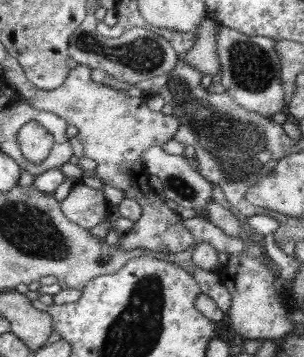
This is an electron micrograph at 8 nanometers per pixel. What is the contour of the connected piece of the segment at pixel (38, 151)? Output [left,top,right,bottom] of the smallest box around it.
[16,120,55,163]

